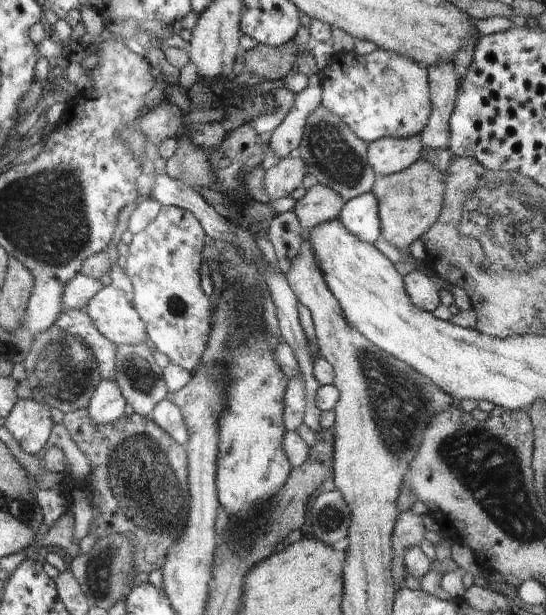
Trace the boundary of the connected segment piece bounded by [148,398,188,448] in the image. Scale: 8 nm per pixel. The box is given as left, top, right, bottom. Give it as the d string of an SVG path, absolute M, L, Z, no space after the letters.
M168 398L161 400L154 405L149 419L163 428L172 439L183 447L187 447L188 430L181 413L181 410Z

